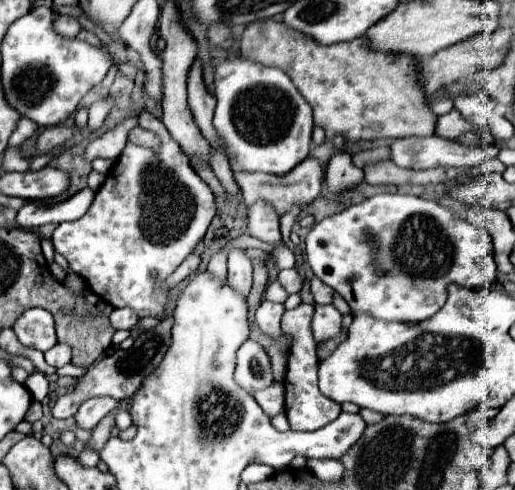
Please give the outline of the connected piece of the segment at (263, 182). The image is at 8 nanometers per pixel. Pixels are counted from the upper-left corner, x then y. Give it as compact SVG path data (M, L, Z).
M306 158L304 162L300 162L298 166L294 166L288 174L282 174L282 176L276 176L276 174L260 174L260 172L254 172L254 174L234 174L234 180L236 184L240 186L240 192L244 196L244 202L246 206L254 204L258 198L262 200L268 200L274 204L276 212L282 216L292 204L308 204L312 202L318 194L320 194L320 188L322 188L322 168L320 168L320 162L316 158Z

